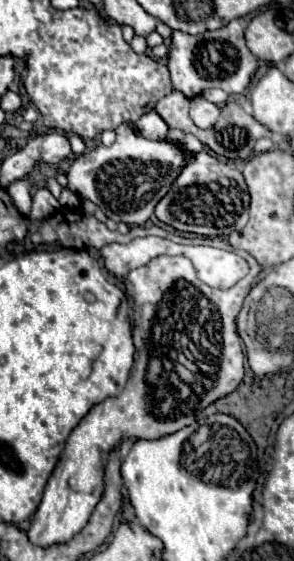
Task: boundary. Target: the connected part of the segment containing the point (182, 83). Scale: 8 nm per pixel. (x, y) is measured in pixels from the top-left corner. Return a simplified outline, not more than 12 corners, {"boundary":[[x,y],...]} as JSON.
{"boundary":[[235,19],[173,31],[173,89],[197,97],[247,89],[257,59]]}

